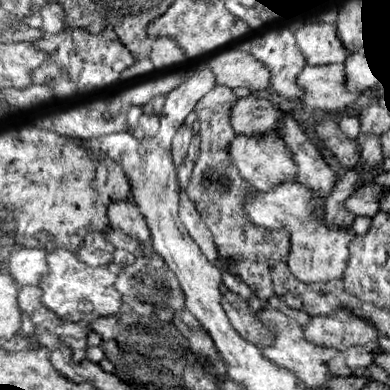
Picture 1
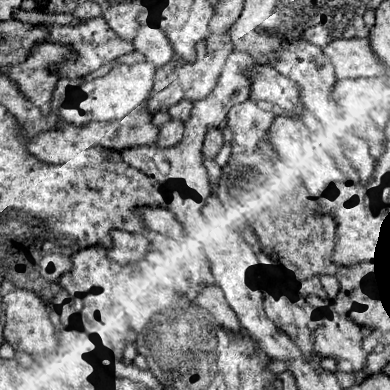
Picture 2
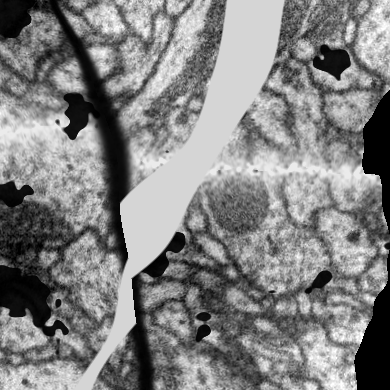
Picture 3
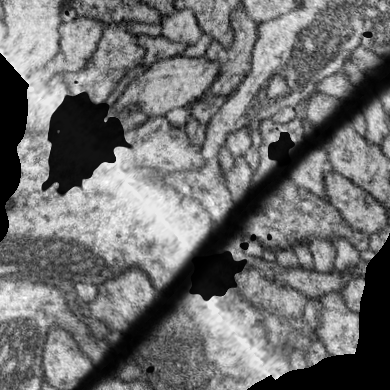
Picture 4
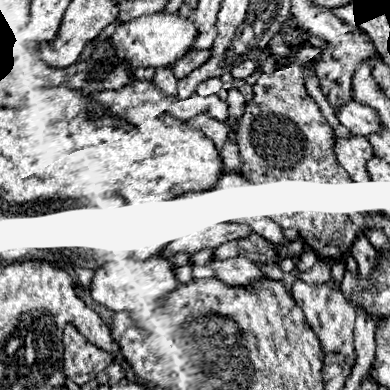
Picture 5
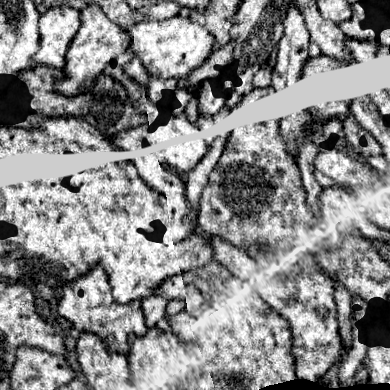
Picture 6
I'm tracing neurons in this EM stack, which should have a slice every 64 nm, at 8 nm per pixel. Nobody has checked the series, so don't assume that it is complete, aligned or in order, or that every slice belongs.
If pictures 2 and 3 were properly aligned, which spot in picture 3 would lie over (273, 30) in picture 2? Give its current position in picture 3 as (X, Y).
(203, 26)

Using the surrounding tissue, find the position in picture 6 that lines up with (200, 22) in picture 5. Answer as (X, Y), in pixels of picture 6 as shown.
(207, 29)

